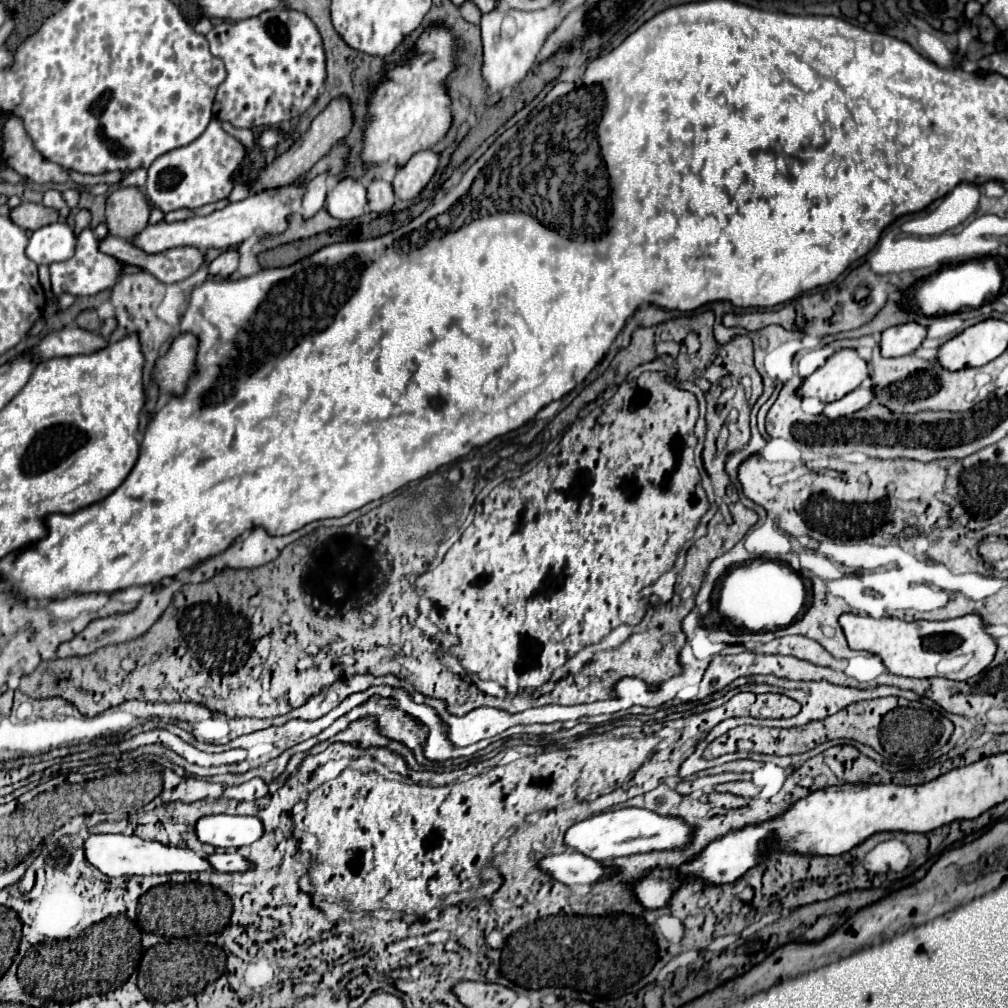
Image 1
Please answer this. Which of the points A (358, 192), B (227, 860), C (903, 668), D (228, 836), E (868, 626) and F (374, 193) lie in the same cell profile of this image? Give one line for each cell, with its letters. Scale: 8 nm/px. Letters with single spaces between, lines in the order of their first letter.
A
B
C E
D
F

